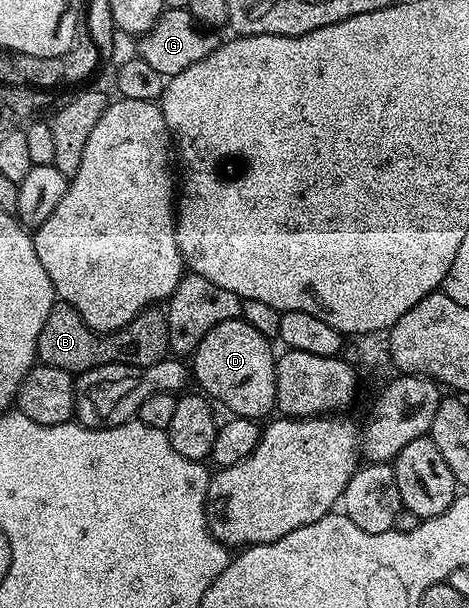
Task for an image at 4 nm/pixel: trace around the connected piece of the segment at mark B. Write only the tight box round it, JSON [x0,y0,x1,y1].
[37,303,170,375]

